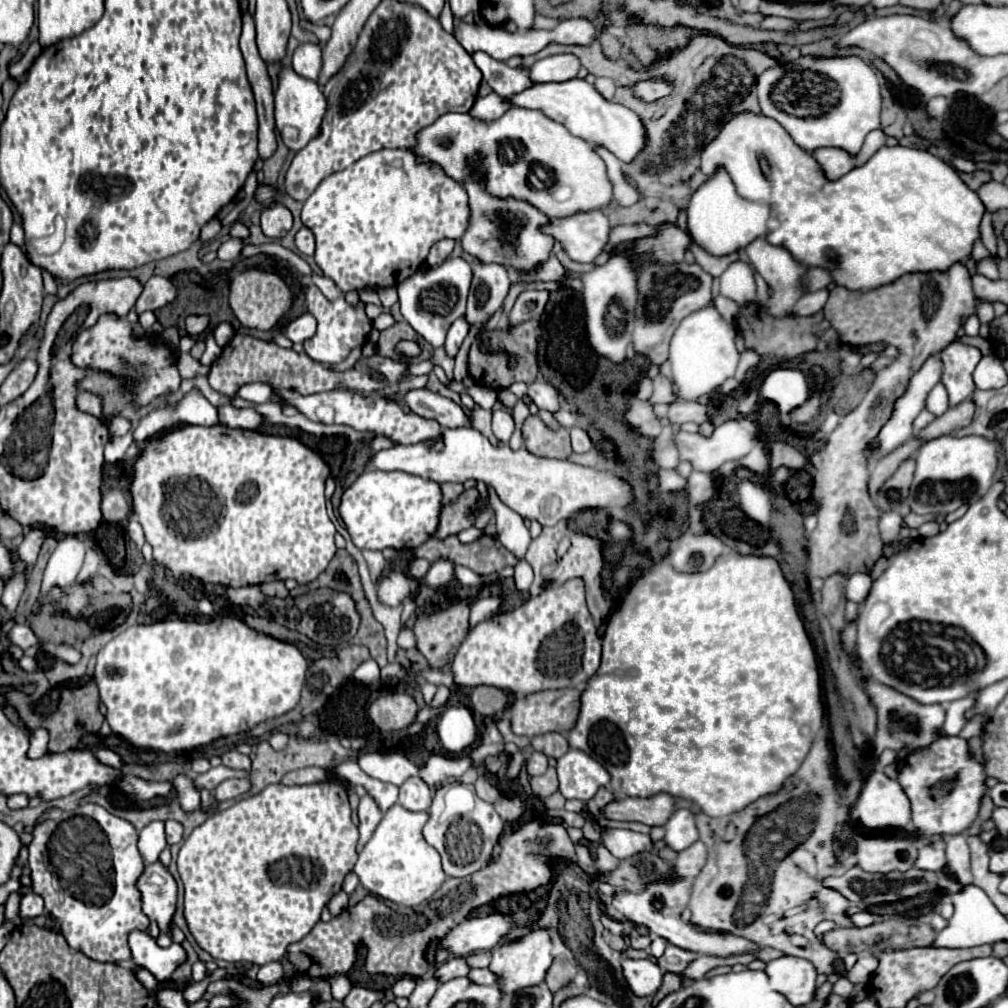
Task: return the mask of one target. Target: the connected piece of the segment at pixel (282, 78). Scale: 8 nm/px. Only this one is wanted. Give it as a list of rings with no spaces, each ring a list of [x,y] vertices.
[[[282,68],[280,76],[278,76],[278,88],[276,88],[274,96],[276,96],[276,128],[282,130],[284,126],[294,126],[300,132],[296,140],[288,140],[284,144],[290,150],[302,150],[320,130],[320,122],[322,122],[322,116],[326,112],[324,94],[320,92],[316,82],[298,76],[292,68]]]

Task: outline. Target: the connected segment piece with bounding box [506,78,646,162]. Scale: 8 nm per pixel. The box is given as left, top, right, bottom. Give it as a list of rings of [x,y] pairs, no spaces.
[[[572,78],[566,82],[544,82],[544,84],[534,82],[530,88],[522,90],[506,100],[518,108],[542,110],[548,118],[564,124],[574,136],[584,138],[588,144],[606,146],[622,162],[632,162],[634,156],[638,154],[638,150],[642,150],[646,132],[642,130],[640,118],[632,110],[618,106],[616,102],[604,100],[598,94],[598,90],[592,84],[588,84],[586,80]]]

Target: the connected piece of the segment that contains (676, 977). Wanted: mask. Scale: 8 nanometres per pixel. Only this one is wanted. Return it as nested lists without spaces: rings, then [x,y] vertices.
[[[666,972],[666,974],[664,974],[664,982],[662,982],[660,990],[654,994],[654,1004],[658,1004],[658,1002],[660,1002],[664,996],[668,996],[670,992],[676,992],[680,986],[682,986],[682,976],[680,976],[680,974]]]

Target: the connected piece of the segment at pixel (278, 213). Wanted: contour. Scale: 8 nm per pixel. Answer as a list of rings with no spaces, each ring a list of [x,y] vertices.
[[[274,204],[260,216],[260,228],[268,238],[282,238],[292,228],[292,214],[284,204]]]

